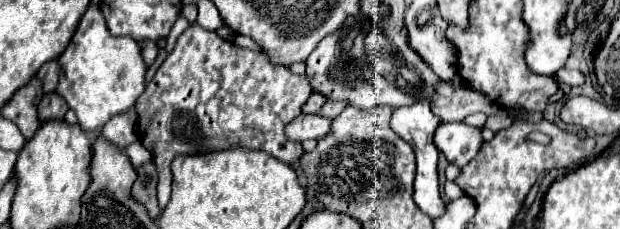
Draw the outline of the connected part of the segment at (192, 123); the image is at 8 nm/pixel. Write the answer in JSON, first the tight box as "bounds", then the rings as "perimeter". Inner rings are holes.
{"bounds":[136,23,312,211],"perimeter":[[[198,23],[188,27],[180,37],[178,43],[164,59],[160,69],[146,89],[136,101],[138,113],[138,131],[142,135],[144,147],[152,153],[152,159],[158,167],[158,201],[160,209],[164,211],[170,201],[170,185],[172,173],[170,163],[176,155],[186,153],[208,153],[214,149],[228,149],[236,145],[244,145],[250,149],[262,149],[274,155],[284,163],[292,163],[294,159],[302,157],[302,145],[290,143],[284,135],[284,125],[290,123],[300,115],[302,105],[310,97],[312,89],[302,75],[294,75],[288,67],[272,65],[260,51],[250,51],[236,47],[230,41],[224,41],[214,31],[202,29]]]}

